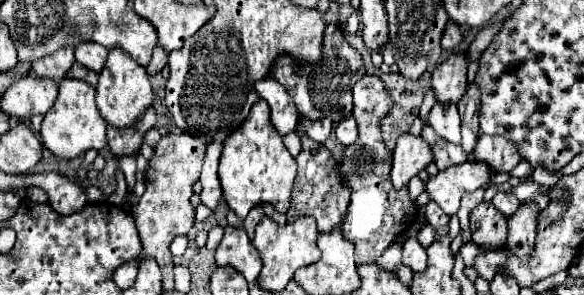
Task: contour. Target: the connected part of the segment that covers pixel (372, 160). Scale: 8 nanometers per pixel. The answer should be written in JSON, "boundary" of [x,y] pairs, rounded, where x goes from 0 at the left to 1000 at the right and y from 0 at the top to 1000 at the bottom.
{"boundary":[[[625,251],[604,292],[604,400],[615,427],[615,468],[604,495],[591,502],[587,536],[580,542],[580,583],[591,631],[601,637],[601,685],[594,725],[587,739],[584,780],[587,800],[608,827],[608,888],[611,895],[639,895],[656,847],[704,766],[711,739],[711,692],[700,671],[697,631],[680,651],[673,624],[666,624],[666,583],[673,556],[670,515],[659,502],[652,468],[652,407],[676,359],[659,278],[649,258]]]}

